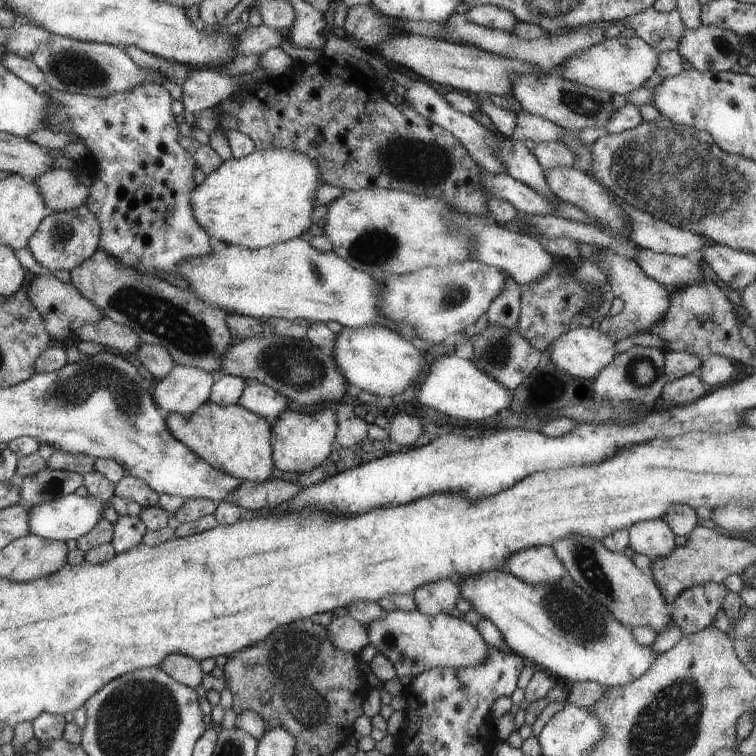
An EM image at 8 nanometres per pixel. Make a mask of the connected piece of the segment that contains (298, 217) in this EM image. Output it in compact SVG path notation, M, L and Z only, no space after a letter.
M276 147L256 149L244 158L232 157L226 160L214 172L206 175L192 194L192 205L198 224L206 229L211 239L215 239L220 245L254 250L292 240L306 232L312 226L314 196L321 185L322 178L316 159L306 156L306 153Z

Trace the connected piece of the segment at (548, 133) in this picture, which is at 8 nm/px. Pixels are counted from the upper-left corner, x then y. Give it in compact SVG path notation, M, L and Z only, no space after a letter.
M520 110L516 114L516 130L511 138L518 141L532 140L540 144L540 142L557 141L562 136L564 129L561 126L556 126L542 116L534 116Z

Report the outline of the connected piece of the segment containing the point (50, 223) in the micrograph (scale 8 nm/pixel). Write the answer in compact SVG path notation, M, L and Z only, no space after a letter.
M84 202L72 210L50 212L46 215L27 246L44 271L53 273L67 270L71 273L100 248L100 238L101 221L94 216L94 212L90 212L89 204Z

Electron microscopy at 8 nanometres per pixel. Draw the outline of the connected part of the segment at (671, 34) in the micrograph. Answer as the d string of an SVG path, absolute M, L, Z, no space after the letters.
M676 5L668 14L656 12L653 7L620 20L626 28L634 30L636 36L653 45L658 53L676 50L686 26L680 16L680 8Z

